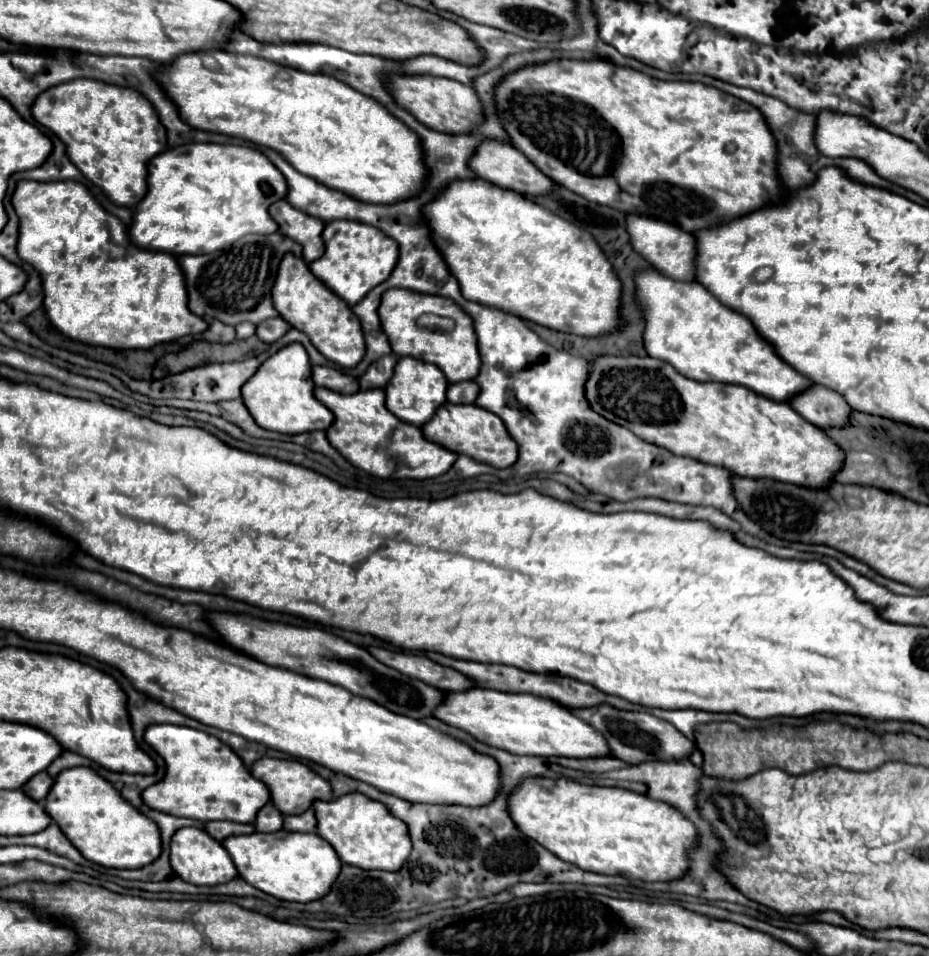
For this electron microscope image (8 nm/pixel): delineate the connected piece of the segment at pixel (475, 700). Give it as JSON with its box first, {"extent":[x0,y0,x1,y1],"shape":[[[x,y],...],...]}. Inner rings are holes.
{"extent":[434,688,612,758],"shape":[[[488,688],[450,692],[446,702],[436,708],[434,716],[450,726],[470,732],[476,740],[512,754],[530,756],[566,756],[566,758],[604,758],[612,756],[608,740],[600,730],[580,722],[568,708],[554,700],[532,694],[508,694]]]}

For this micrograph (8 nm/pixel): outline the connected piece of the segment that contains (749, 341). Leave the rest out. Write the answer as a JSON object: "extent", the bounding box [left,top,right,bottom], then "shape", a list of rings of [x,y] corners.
{"extent":[636,270,812,402],"shape":[[[648,270],[636,274],[636,288],[638,288],[638,302],[646,312],[644,348],[648,356],[668,362],[686,378],[692,378],[696,382],[722,382],[722,384],[744,386],[776,402],[790,402],[796,394],[802,394],[804,390],[812,388],[812,380],[808,380],[804,374],[800,374],[790,364],[786,364],[776,354],[774,346],[758,334],[754,324],[746,316],[720,304],[704,286],[678,282],[664,276],[658,270]]]}

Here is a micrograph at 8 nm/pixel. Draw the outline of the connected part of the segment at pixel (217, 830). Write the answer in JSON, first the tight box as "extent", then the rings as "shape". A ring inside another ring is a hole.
{"extent":[206,822,256,842],"shape":[[[208,822],[206,832],[214,840],[224,842],[226,838],[236,836],[236,834],[254,834],[256,828],[254,828],[254,824],[238,824],[238,822]]]}

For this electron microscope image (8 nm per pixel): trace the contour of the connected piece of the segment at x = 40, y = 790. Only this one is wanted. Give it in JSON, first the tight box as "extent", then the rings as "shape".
{"extent":[22,772,54,802],"shape":[[[40,772],[40,774],[36,774],[34,778],[30,778],[30,780],[22,786],[22,790],[24,790],[30,798],[36,798],[36,800],[40,802],[40,800],[44,800],[44,798],[48,796],[52,784],[54,784],[54,778],[50,778],[46,772]]]}

